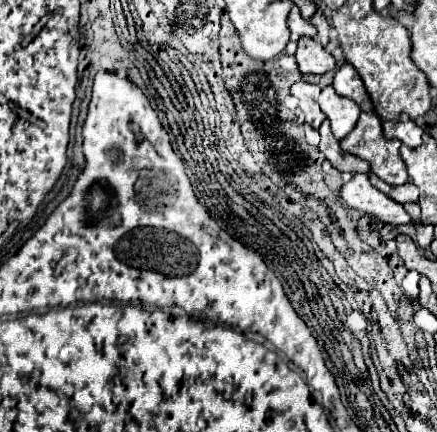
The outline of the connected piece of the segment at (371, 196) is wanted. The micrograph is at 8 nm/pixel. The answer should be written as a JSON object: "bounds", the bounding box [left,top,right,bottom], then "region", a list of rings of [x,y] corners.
{"bounds":[340,174,410,226],"region":[[[354,174],[352,180],[348,180],[342,186],[340,196],[350,208],[362,210],[368,216],[374,216],[376,220],[380,220],[384,224],[400,226],[400,224],[408,224],[410,222],[410,216],[404,210],[404,206],[394,202],[392,198],[388,198],[380,190],[376,190],[370,184],[368,174]]]}

